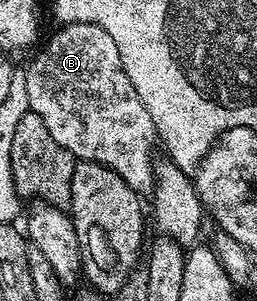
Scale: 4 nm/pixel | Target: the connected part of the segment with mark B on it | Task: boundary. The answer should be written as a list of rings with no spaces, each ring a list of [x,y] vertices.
[[[67,22],[58,25],[56,28],[58,30],[45,43],[43,43],[44,41],[40,43],[40,46],[42,45],[41,51],[30,60],[29,66],[27,65],[25,70],[27,100],[29,101],[30,111],[43,116],[43,124],[47,124],[47,132],[51,132],[51,136],[55,136],[55,140],[59,140],[59,144],[63,144],[63,148],[67,148],[67,152],[71,152],[74,159],[105,165],[111,172],[118,173],[138,195],[152,195],[153,179],[155,177],[153,142],[155,146],[158,141],[157,129],[155,124],[151,124],[151,115],[147,112],[147,108],[143,108],[143,100],[139,100],[139,92],[135,92],[131,80],[127,80],[127,72],[123,68],[123,60],[119,60],[119,48],[115,48],[115,40],[111,40],[111,36],[107,36],[107,32],[103,32],[103,28],[99,28],[96,24]]]

